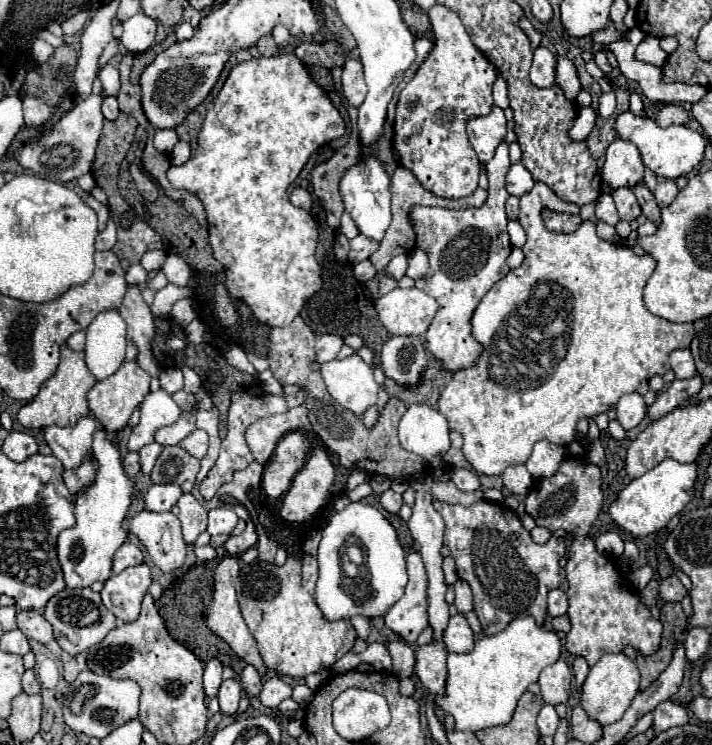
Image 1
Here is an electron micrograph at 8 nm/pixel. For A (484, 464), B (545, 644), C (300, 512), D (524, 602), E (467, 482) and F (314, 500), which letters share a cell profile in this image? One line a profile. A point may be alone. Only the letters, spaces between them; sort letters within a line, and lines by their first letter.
A
B
C F
D
E

